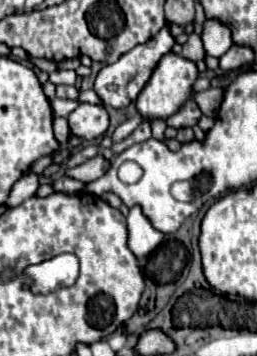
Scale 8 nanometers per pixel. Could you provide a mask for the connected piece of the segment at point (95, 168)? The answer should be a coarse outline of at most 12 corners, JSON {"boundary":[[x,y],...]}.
{"boundary":[[103,155],[67,169],[67,175],[91,183],[105,175],[109,163]]}

